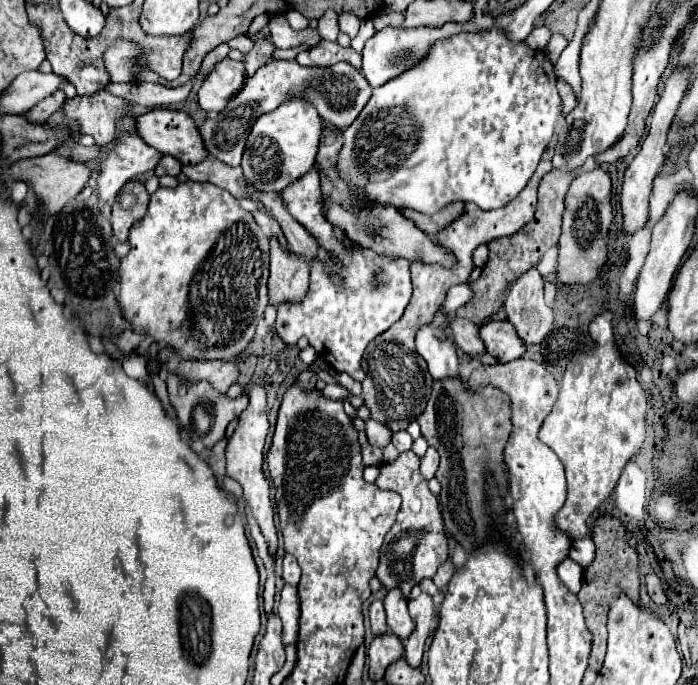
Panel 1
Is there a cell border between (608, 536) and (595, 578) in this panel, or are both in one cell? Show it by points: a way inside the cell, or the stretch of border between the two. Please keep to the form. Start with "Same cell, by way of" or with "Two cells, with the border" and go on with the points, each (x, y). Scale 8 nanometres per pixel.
Same cell, by way of (604, 555)

